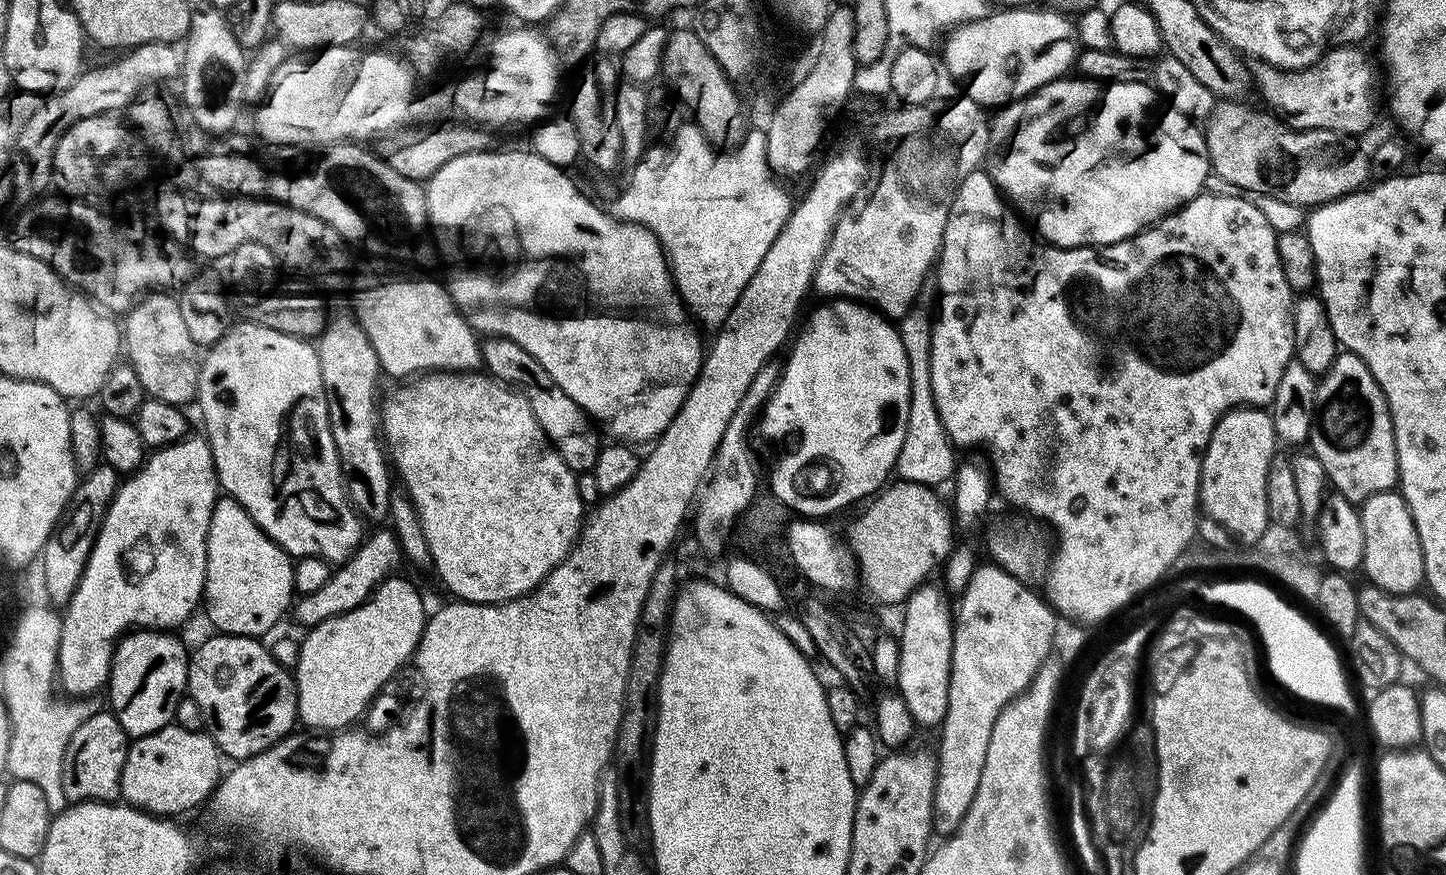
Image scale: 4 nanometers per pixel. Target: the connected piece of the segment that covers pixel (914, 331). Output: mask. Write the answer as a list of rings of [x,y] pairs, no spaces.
[[[913,307],[911,313],[902,321],[902,326],[905,328],[899,329],[911,370],[911,404],[910,414],[907,416],[906,437],[902,442],[902,449],[899,450],[894,472],[901,481],[939,486],[938,484],[943,480],[948,482],[953,479],[956,459],[954,460],[953,445],[938,418],[937,408],[934,406],[933,390],[930,386],[929,338],[932,316],[930,312],[927,313],[920,307]]]

